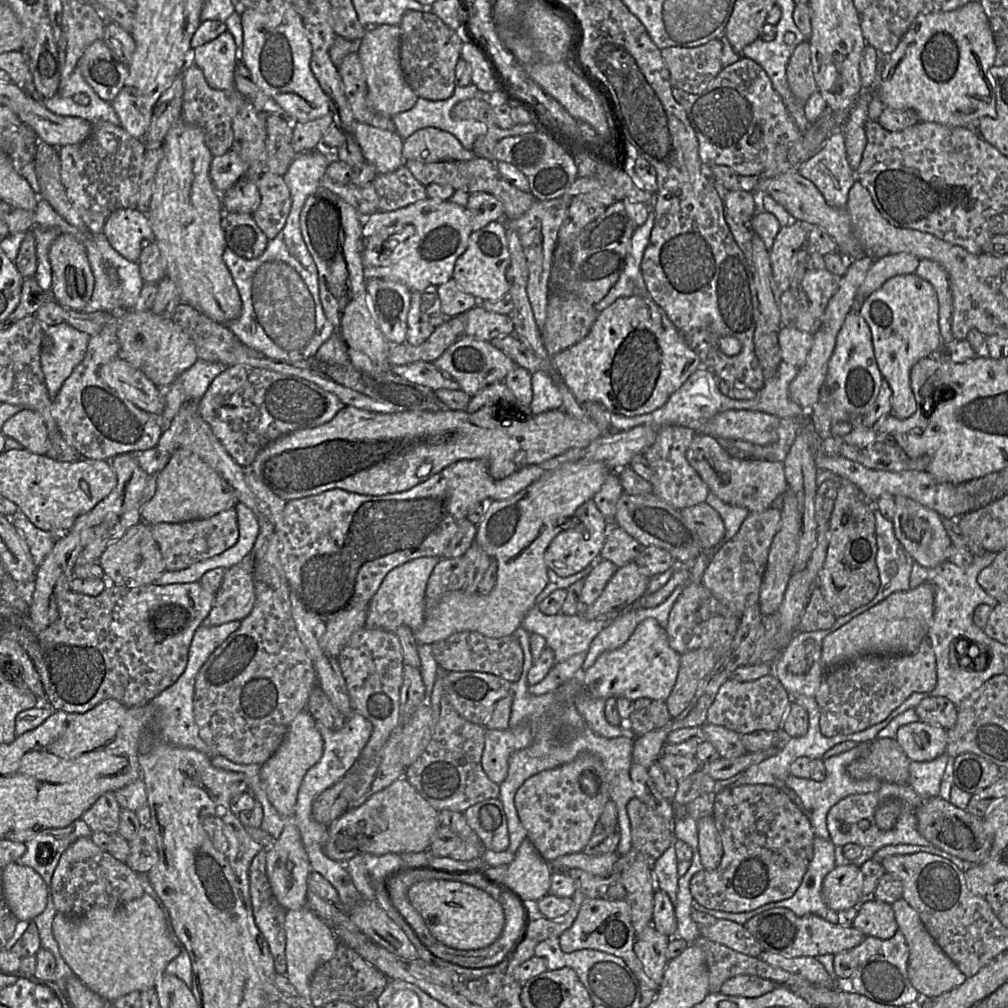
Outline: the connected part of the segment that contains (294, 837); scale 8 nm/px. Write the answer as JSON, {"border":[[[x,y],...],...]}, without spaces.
{"border":[[[294,823],[285,826],[274,844],[267,848],[267,875],[278,902],[286,910],[307,908],[308,879],[312,872],[299,828]]]}

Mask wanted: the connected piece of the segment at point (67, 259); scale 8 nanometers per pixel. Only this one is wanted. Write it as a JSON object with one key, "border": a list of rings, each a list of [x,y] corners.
{"border":[[[60,234],[49,249],[52,284],[51,297],[61,306],[83,312],[94,289],[94,275],[84,244],[70,234]]]}

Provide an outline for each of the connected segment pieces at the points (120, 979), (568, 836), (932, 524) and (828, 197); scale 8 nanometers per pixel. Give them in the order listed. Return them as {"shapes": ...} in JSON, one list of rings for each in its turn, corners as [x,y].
{"shapes":[[[[147,893],[118,907],[96,907],[79,916],[57,912],[52,922],[52,931],[59,951],[73,974],[108,1002],[133,991],[142,992],[154,988],[157,977],[166,972],[168,963],[180,953],[180,949],[169,937],[168,922],[163,910]]],[[[585,753],[569,763],[527,779],[517,790],[514,803],[527,838],[540,856],[551,862],[557,857],[583,851],[609,800],[610,783],[606,768],[600,758]]],[[[895,496],[895,513],[891,519],[896,538],[911,555],[915,563],[932,568],[947,561],[947,550],[951,540],[945,530],[942,516],[919,502],[902,496]]],[[[835,130],[824,147],[796,171],[815,185],[830,206],[846,207],[855,172],[848,161],[841,130]]]]}

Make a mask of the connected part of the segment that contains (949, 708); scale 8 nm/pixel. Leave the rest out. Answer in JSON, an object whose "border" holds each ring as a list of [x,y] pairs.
{"border":[[[929,696],[915,707],[920,721],[943,729],[951,729],[958,717],[958,708],[948,698]]]}

